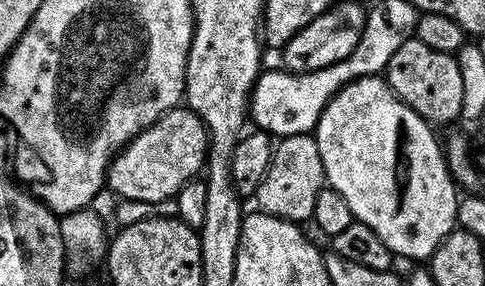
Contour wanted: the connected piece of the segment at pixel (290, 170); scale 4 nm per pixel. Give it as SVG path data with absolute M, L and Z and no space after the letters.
M312 134L286 135L276 140L271 165L257 187L255 202L267 215L287 219L298 225L312 220L315 197L319 197L322 187L326 186L323 157L319 157L319 145Z

